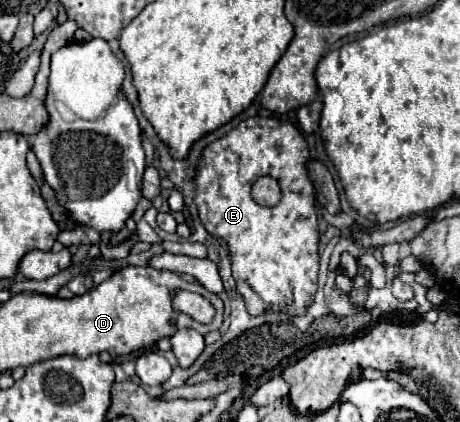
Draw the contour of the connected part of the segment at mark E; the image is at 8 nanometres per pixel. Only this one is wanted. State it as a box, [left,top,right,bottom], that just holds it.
[195,116,319,314]

